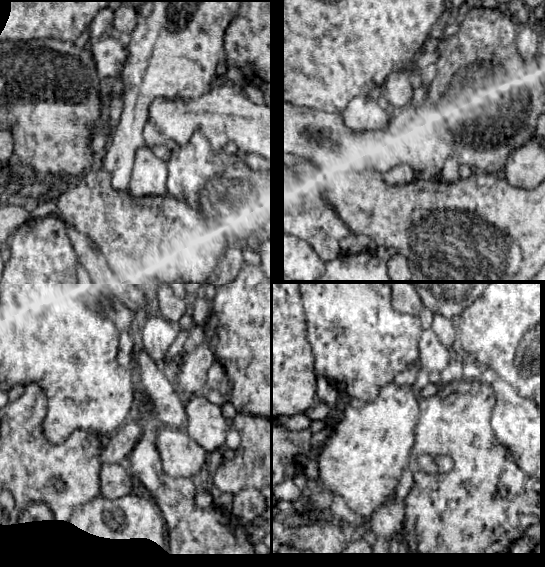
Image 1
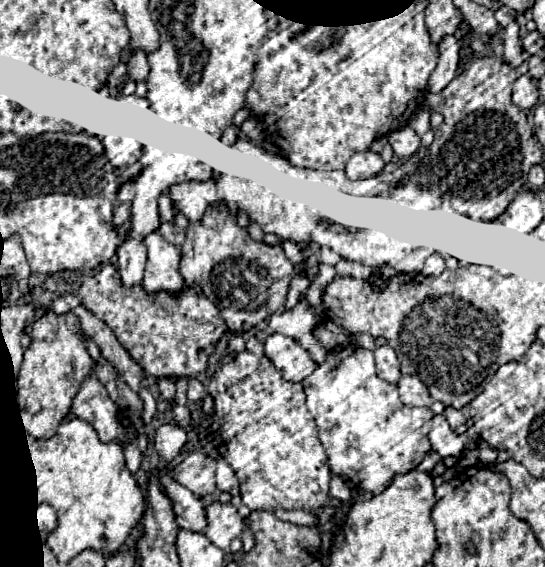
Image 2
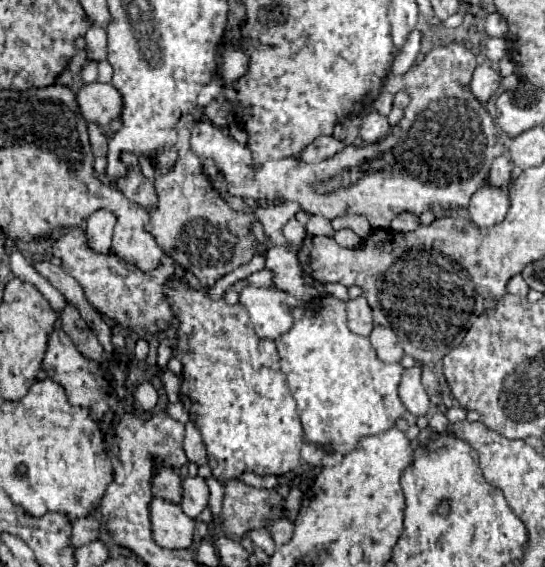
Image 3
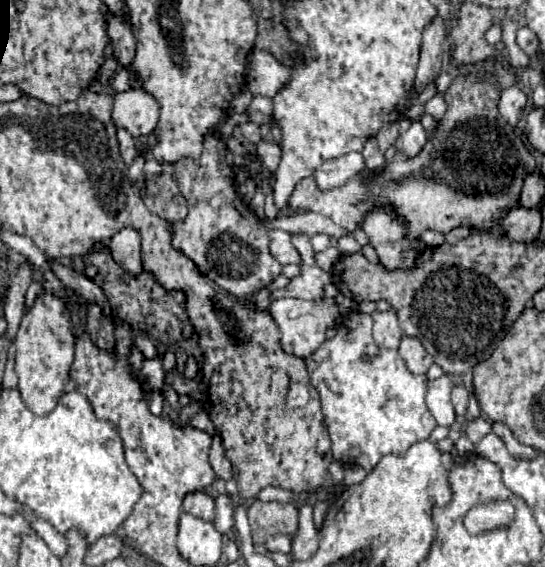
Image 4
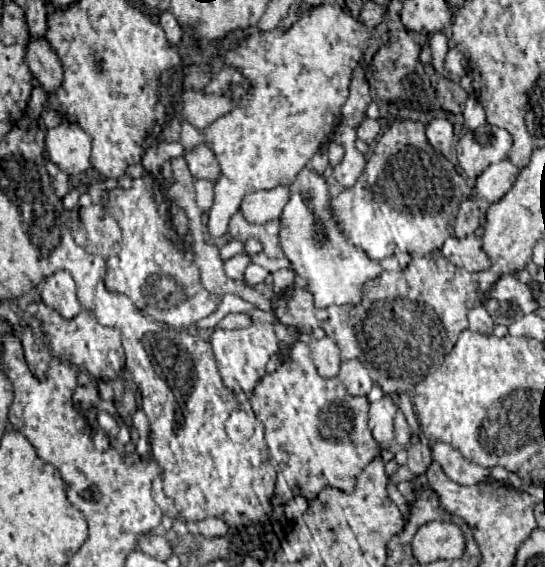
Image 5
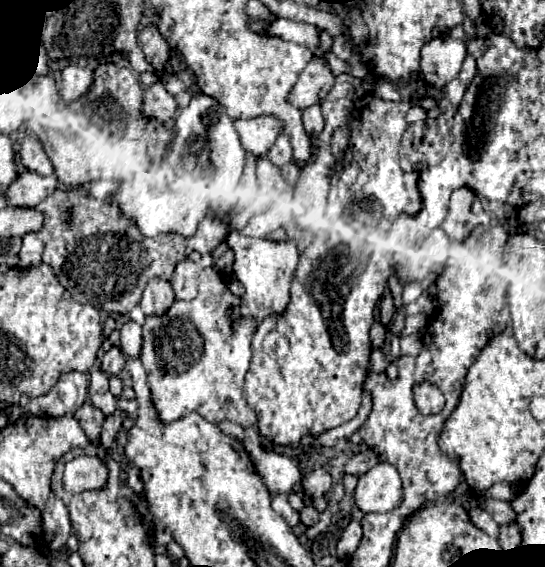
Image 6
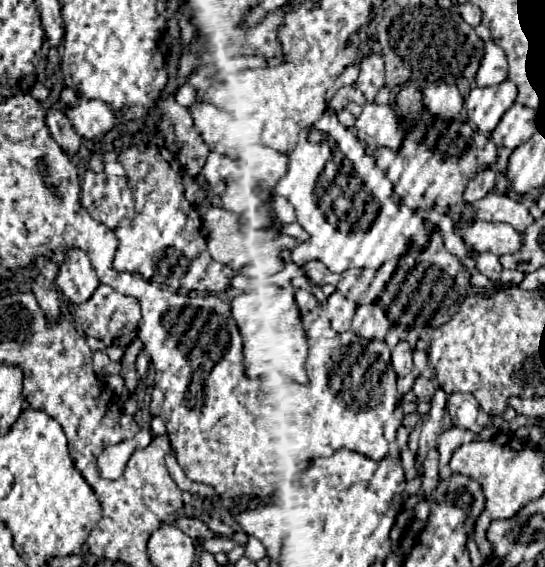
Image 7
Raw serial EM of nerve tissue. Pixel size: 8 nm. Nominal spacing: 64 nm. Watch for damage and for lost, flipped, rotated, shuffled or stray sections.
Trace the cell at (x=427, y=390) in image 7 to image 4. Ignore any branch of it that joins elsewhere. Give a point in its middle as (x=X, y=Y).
(x=460, y=395)

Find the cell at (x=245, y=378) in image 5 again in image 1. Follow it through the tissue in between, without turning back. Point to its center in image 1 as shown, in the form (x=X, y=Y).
(x=298, y=260)

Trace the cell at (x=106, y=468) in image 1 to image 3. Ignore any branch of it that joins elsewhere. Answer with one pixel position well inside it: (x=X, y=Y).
(x=90, y=557)

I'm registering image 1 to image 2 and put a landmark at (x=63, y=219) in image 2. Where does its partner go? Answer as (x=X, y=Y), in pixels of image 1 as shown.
(x=53, y=125)

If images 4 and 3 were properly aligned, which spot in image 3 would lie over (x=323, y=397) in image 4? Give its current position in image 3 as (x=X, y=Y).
(x=295, y=384)

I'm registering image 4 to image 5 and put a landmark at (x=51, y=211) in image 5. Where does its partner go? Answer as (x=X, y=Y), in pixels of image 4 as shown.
(x=119, y=174)

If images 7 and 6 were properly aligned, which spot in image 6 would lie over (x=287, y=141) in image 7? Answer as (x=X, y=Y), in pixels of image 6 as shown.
(x=240, y=114)

